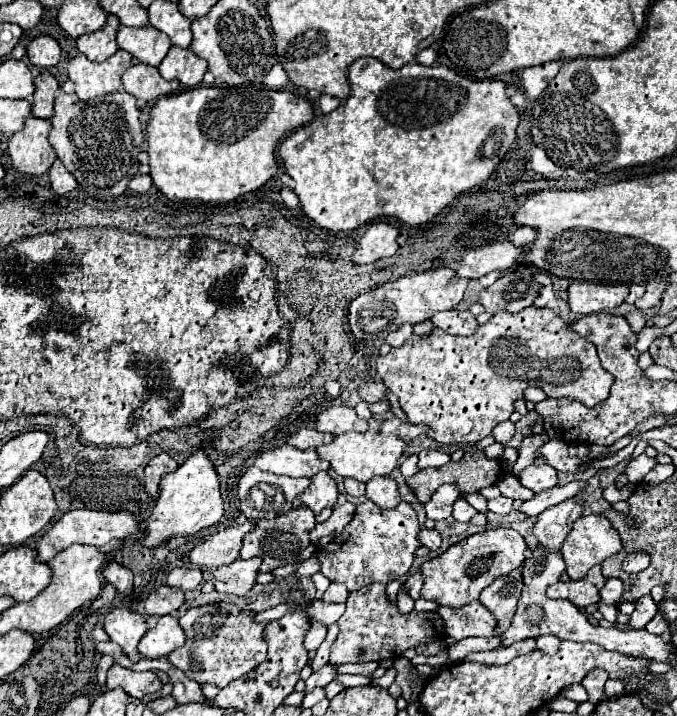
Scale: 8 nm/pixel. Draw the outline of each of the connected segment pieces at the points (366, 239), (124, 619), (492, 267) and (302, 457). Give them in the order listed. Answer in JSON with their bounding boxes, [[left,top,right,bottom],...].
[[352,221,398,265],[104,609,148,663],[456,241,526,279],[254,445,330,477]]

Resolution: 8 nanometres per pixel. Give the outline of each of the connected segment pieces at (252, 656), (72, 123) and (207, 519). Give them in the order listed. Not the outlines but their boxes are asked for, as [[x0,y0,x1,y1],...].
[[168,601,268,689],[54,91,146,197],[144,447,224,547]]

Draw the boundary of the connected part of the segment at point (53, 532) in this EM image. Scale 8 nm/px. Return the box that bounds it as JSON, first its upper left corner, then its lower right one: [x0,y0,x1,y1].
[36,509,140,561]

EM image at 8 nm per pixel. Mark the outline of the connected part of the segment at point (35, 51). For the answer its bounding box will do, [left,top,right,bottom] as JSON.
[28,35,60,69]

